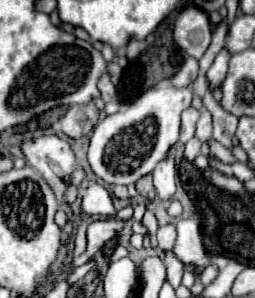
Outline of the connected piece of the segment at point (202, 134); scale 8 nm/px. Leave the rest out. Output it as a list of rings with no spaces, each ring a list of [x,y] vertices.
[[[203,110],[201,116],[199,116],[199,122],[197,122],[197,134],[195,136],[201,142],[207,142],[211,138],[211,130],[213,130],[213,126],[211,126],[211,114],[209,114],[209,110]]]

